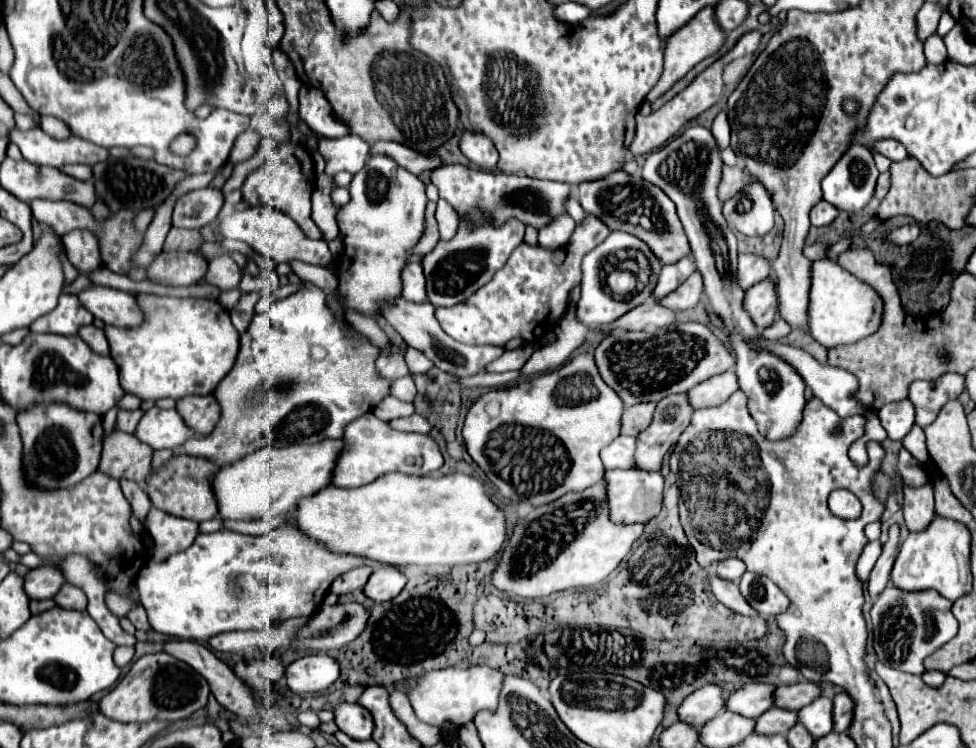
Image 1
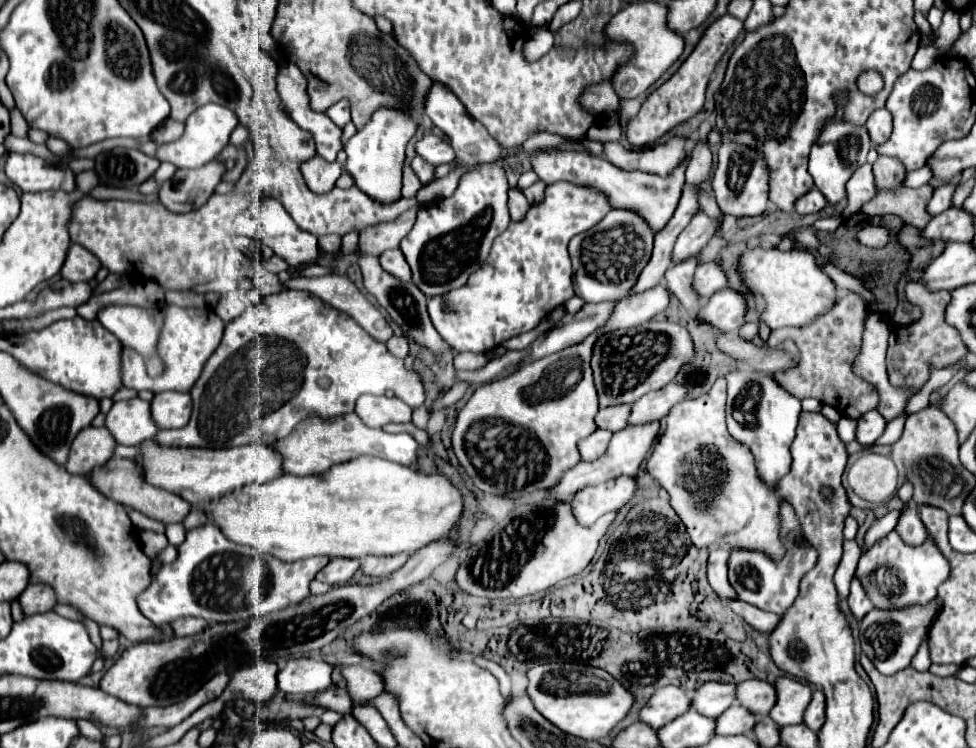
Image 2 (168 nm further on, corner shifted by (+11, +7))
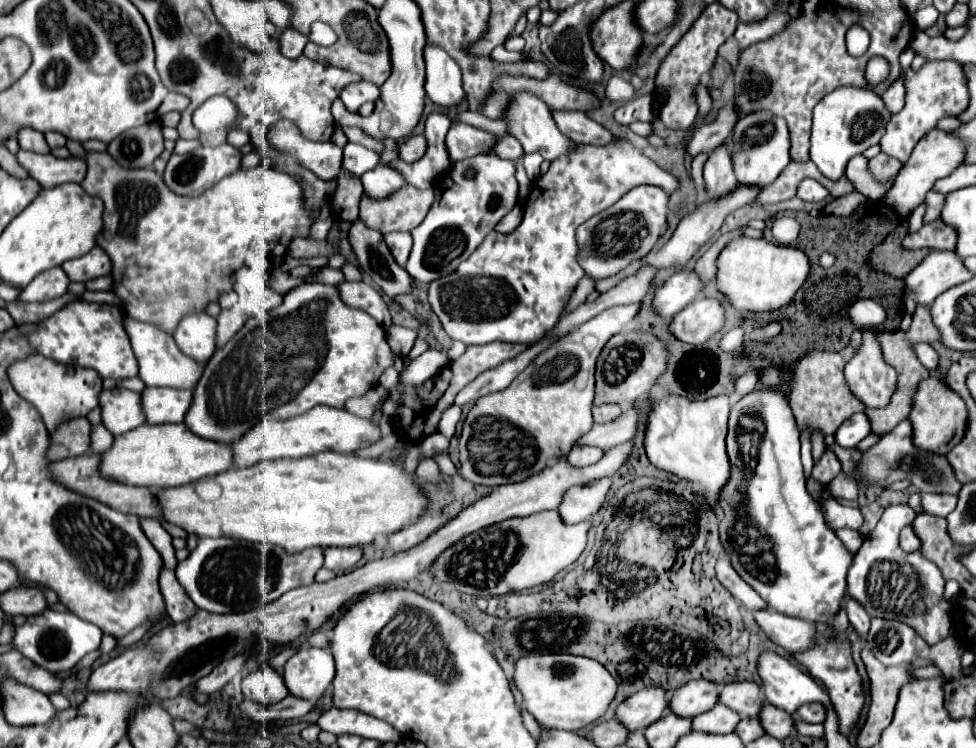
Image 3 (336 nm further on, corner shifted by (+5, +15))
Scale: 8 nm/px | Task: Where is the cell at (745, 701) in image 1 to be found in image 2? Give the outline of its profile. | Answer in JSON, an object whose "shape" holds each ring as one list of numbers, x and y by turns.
{"shape":[[706,682,696,690,696,694,694,694,692,702,690,702,690,708,700,712,702,716,716,718,730,704,734,704,734,686,732,684]]}

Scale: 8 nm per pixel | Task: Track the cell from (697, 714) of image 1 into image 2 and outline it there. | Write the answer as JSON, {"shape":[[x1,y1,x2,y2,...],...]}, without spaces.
{"shape":[[666,686,666,688,658,688,650,696,650,700,640,710,640,720,652,726,654,730,658,730,670,720,682,716,682,712,686,712,688,708,690,708,690,696,682,692,682,688]]}

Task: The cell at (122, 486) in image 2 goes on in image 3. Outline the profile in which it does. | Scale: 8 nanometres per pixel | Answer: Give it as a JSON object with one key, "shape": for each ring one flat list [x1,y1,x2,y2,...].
{"shape":[[84,454,78,458,64,458,56,464,52,464,50,472,56,480,60,480,64,486,76,490,78,494,86,494,90,498,102,500,104,504,120,510,120,512,128,512,128,514,136,514,136,516,150,516,150,518,160,518,162,516,162,506,156,498,156,492,152,488,142,488,142,486,130,486,130,484,122,484,116,482,112,478,102,476,100,472,100,458,102,454]]}

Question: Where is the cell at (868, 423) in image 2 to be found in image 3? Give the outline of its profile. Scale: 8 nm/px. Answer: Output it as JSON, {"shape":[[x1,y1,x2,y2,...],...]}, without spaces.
{"shape":[[864,412,854,414,852,418,848,418,836,432,836,442,840,446,846,448,854,448,856,444,860,444,860,440,864,440,870,434,870,424,868,424,868,416,864,416]]}

